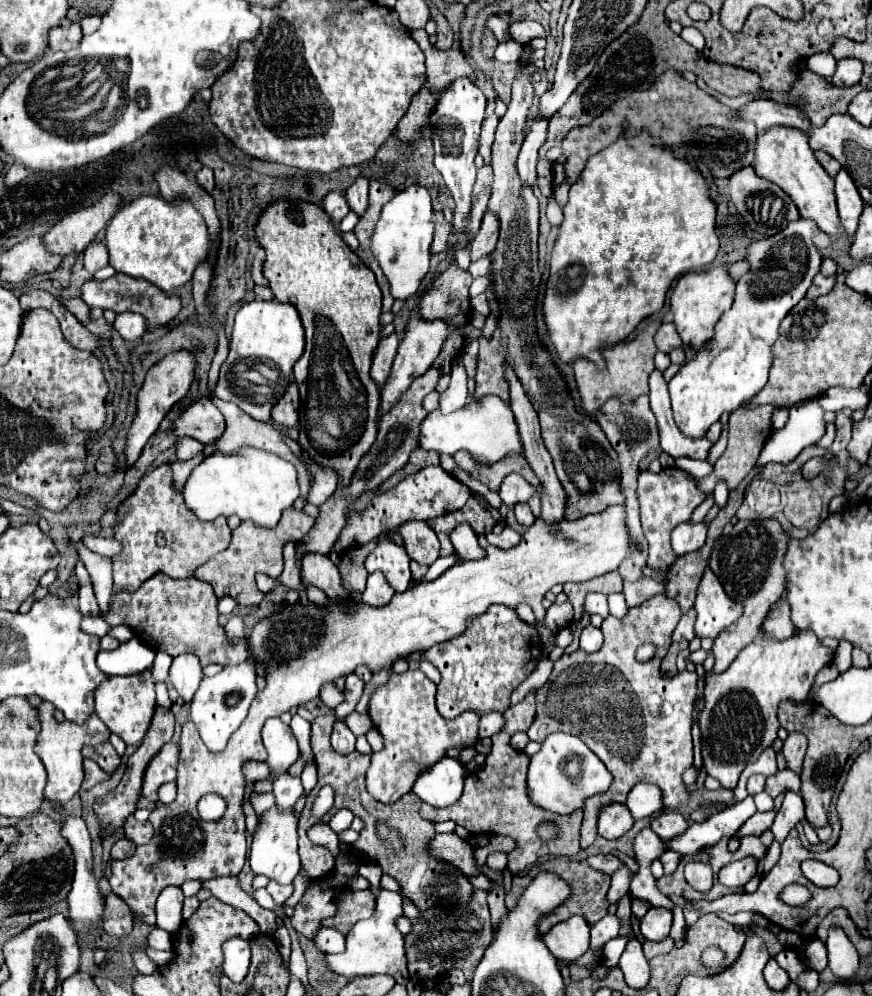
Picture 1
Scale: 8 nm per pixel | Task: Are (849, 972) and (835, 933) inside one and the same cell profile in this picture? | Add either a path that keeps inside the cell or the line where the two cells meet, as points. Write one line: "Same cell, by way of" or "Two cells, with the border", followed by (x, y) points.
Same cell, by way of (843, 953)

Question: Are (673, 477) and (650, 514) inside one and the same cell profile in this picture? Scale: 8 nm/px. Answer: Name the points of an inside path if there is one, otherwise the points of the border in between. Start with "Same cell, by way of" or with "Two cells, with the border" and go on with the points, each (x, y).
Same cell, by way of (659, 484), (646, 510)

